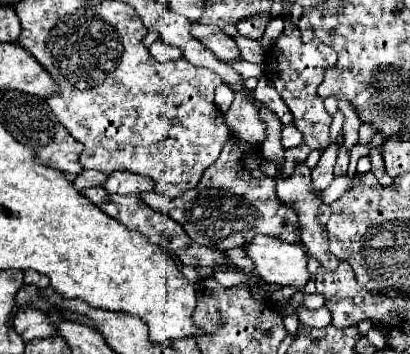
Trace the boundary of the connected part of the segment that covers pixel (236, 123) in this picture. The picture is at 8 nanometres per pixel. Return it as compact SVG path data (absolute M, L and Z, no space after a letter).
M236 95L230 111L224 115L226 125L232 135L242 139L244 143L262 143L266 137L266 123L258 119L258 111L254 111L254 103L246 99L246 95Z

